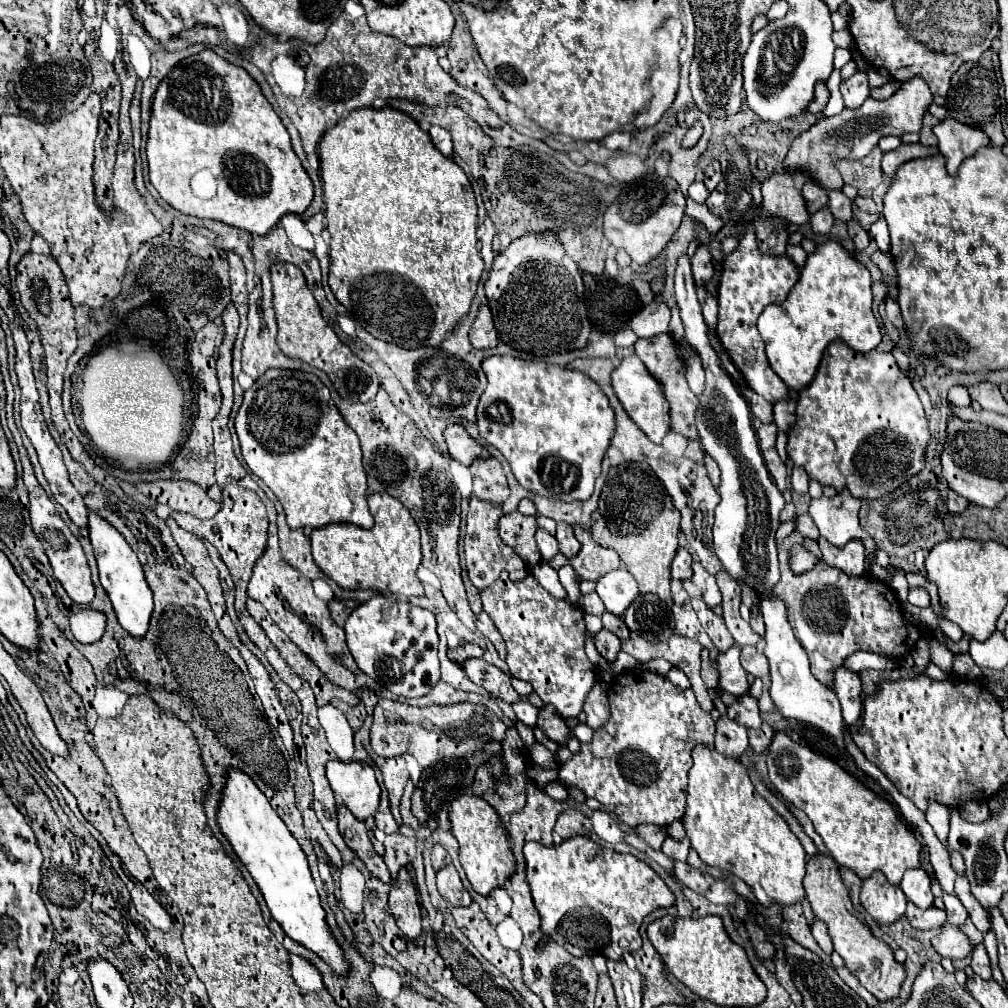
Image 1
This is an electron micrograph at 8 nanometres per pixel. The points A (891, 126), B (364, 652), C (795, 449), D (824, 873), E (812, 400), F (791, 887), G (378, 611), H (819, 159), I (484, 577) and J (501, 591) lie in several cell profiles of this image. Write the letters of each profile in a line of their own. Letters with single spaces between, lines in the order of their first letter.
A H
B G
C E
D
F
I
J

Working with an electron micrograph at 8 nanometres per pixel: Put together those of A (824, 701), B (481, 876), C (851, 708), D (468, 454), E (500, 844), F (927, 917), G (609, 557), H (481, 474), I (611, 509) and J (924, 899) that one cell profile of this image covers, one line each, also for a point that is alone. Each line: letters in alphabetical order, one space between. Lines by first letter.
A
B E
C
D
F
G
H
I
J

